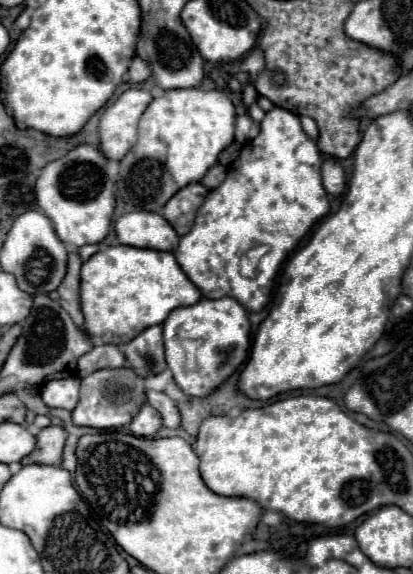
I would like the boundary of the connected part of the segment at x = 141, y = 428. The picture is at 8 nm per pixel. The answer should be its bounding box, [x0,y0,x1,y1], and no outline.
[130,404,162,438]

